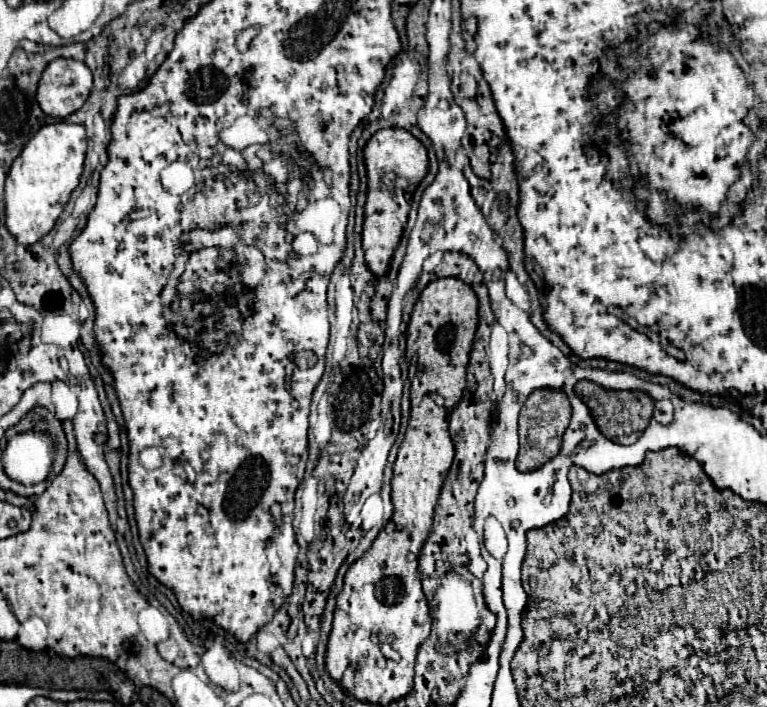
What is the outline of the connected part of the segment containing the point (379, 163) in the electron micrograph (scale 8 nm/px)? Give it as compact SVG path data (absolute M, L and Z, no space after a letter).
M402 128L378 130L364 148L368 170L368 198L362 232L362 248L370 272L380 278L388 272L392 254L402 238L406 218L410 212L410 198L428 172L428 152L418 138Z

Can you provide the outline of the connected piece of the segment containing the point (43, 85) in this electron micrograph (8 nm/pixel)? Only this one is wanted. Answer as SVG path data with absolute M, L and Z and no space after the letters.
M56 58L38 82L36 100L46 116L66 118L82 108L92 90L92 74L84 62Z

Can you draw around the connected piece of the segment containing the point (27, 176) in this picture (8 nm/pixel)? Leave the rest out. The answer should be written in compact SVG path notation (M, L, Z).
M46 124L32 134L6 176L6 228L18 244L34 244L48 234L80 182L86 132L78 124Z

